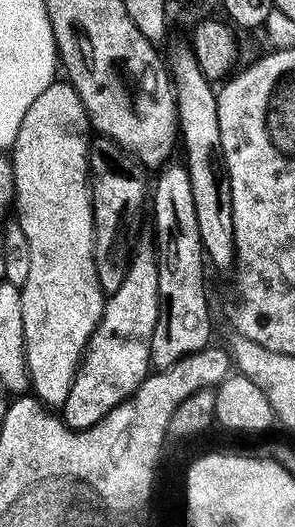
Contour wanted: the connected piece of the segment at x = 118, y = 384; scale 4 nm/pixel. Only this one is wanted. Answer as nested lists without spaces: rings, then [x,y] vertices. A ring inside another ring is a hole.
[[[150,238],[134,244],[129,255],[125,281],[117,293],[106,296],[101,321],[87,342],[87,349],[71,382],[69,397],[65,397],[61,418],[65,426],[75,431],[87,431],[105,413],[121,405],[146,381],[151,366],[153,329],[159,316],[157,293],[157,261],[155,245]]]

